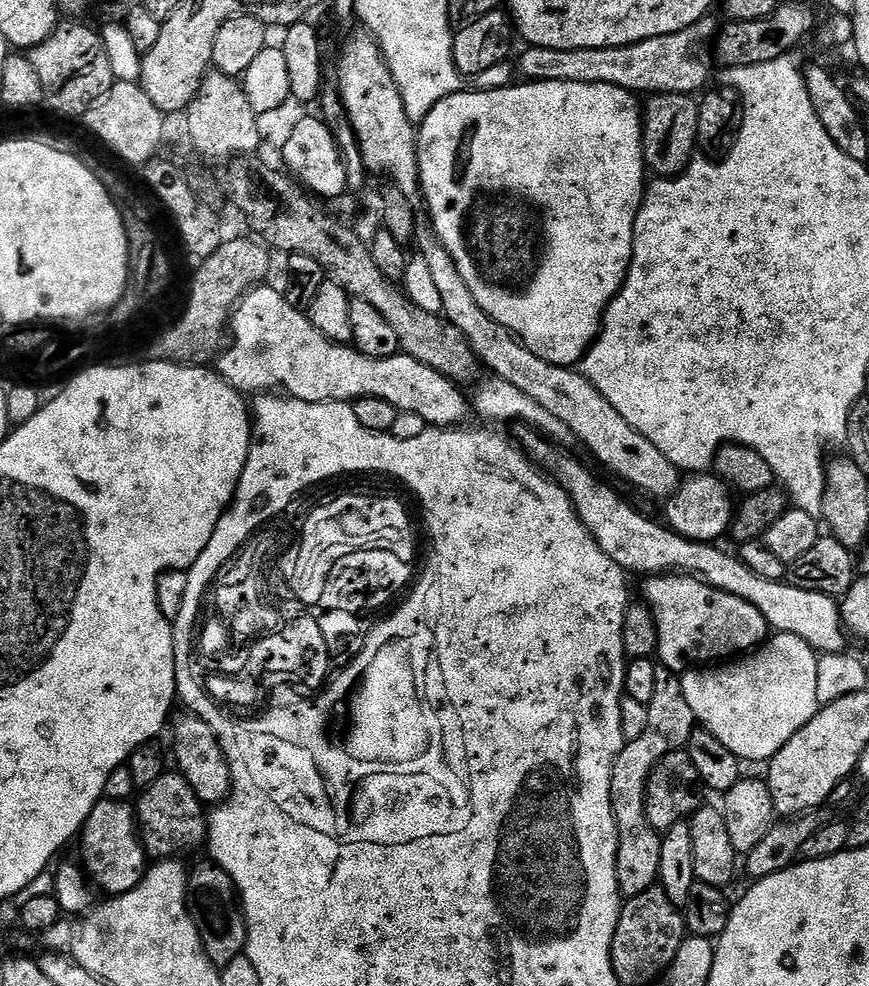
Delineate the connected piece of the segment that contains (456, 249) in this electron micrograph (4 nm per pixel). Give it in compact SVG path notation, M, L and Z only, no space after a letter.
M516 82L506 88L491 88L489 92L459 92L450 98L442 98L442 102L438 102L438 106L434 106L434 110L430 110L430 114L426 114L426 118L419 121L418 139L416 142L416 153L420 159L420 192L424 200L428 203L428 216L430 227L439 240L440 245L450 254L450 258L454 258L454 262L458 266L458 274L462 274L462 278L466 282L466 286L470 286L470 294L474 294L474 302L478 302L478 306L482 306L482 310L490 318L494 318L494 322L508 325L509 332L525 344L530 350L534 350L534 354L538 354L538 358L546 358L546 362L557 364L563 368L570 368L579 365L587 354L588 349L592 347L597 336L600 335L600 325L604 318L604 310L608 307L608 303L620 292L620 287L624 284L624 279L628 276L628 267L632 261L632 243L634 242L634 226L636 225L636 215L640 209L640 204L644 200L644 190L646 187L646 165L644 162L644 113L642 104L633 93L627 92L625 88L618 86L610 86L609 84L583 84L582 82Z

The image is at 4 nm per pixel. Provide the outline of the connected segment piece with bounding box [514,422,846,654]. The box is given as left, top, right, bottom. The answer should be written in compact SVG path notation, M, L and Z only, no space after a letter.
M520 422L515 425L514 440L526 453L529 460L535 462L547 475L551 476L572 500L576 512L582 518L586 530L598 542L598 546L625 573L644 572L643 574L687 574L703 580L705 584L714 586L726 594L734 594L762 614L766 618L769 629L773 633L785 632L802 638L817 653L843 652L845 629L840 619L840 605L826 594L818 594L810 590L798 590L793 584L778 580L758 578L750 566L740 561L739 555L723 552L715 543L699 544L696 540L688 540L679 536L671 528L643 516L636 508L631 508L608 484L599 484L596 476L576 456L571 456L560 444L539 436L533 425Z

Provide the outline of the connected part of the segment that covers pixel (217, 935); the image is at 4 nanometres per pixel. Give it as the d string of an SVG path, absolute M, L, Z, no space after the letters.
M207 862L194 867L188 873L188 913L192 915L194 926L198 926L198 934L202 938L202 946L217 968L225 968L234 958L238 958L248 947L248 923L244 921L244 909L236 891L236 884L215 862Z

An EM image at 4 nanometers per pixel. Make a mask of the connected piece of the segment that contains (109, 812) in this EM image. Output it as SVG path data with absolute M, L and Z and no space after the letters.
M102 798L90 810L83 828L80 829L78 845L80 844L79 863L82 865L89 881L96 884L109 897L121 896L138 882L142 882L145 872L150 867L150 857L144 851L136 827L136 809L126 800L109 800Z

